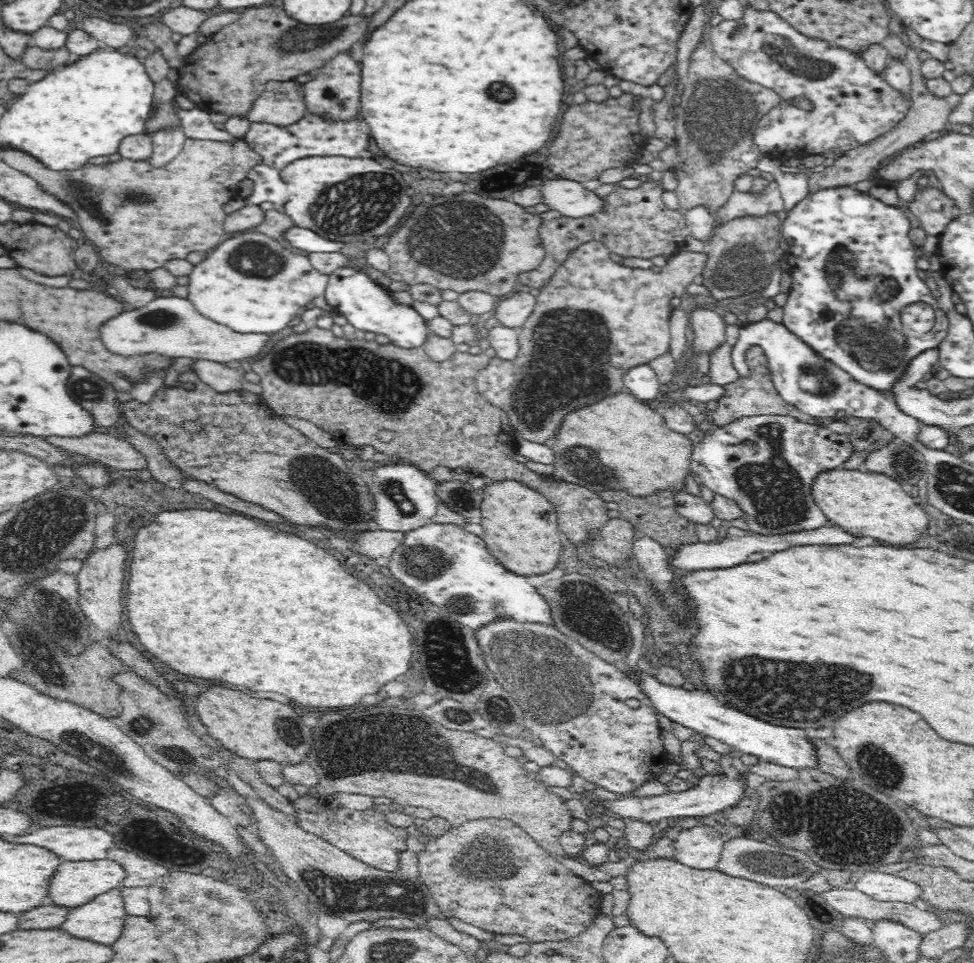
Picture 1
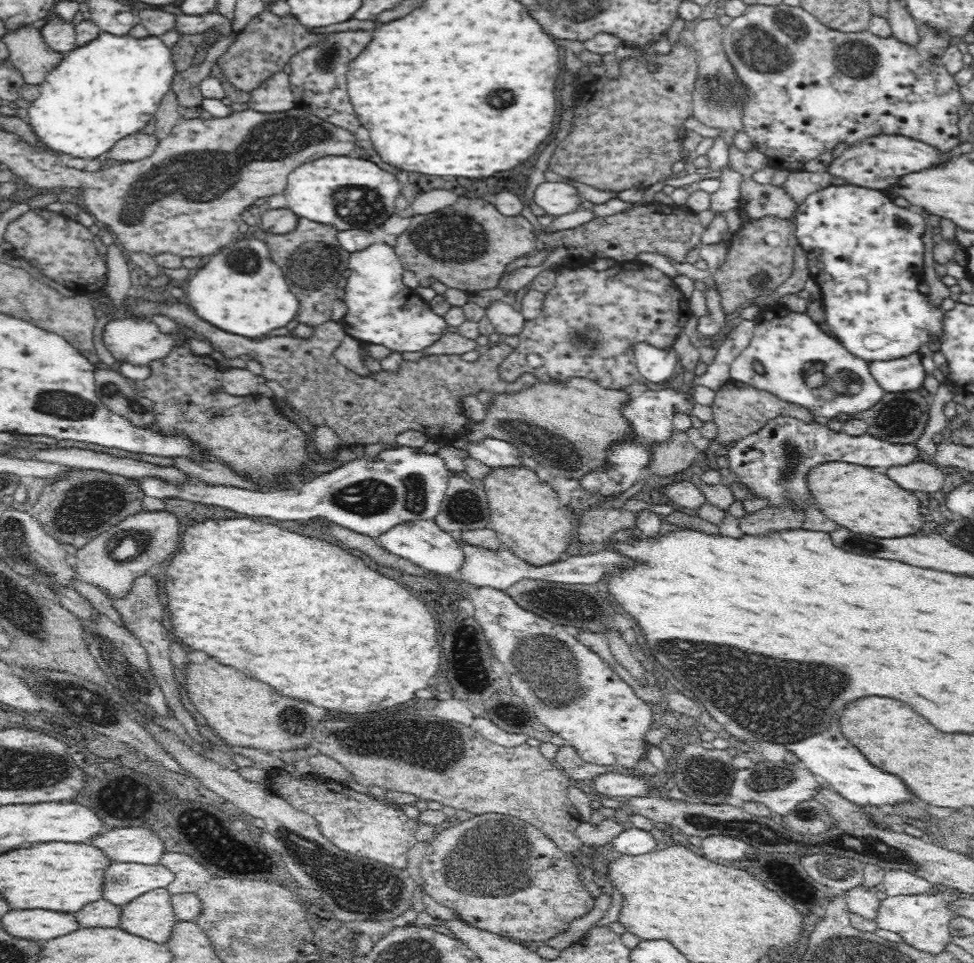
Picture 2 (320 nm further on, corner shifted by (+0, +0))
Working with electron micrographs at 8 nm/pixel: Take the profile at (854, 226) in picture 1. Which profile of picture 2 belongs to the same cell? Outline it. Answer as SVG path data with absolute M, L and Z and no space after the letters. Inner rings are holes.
M848 183L846 185L830 185L822 190L809 194L802 202L796 204L796 210L794 210L792 220L794 221L794 232L792 236L794 237L795 244L800 245L800 248L806 252L806 268L810 272L810 278L820 286L820 292L822 292L822 310L824 310L824 324L826 324L828 336L832 334L835 342L840 344L846 352L854 354L856 358L860 358L860 360L864 360L864 362L869 364L887 363L918 353L922 346L928 346L930 342L934 342L934 338L940 343L945 342L946 311L940 306L934 306L928 299L928 295L918 290L918 285L923 278L921 270L924 264L924 242L922 241L924 218L920 214L910 212L908 208L896 206L880 190L870 190L870 188Z

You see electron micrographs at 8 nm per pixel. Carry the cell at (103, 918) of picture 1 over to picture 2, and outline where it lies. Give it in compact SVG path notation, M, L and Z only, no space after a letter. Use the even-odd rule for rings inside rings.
M164 888L143 891L118 907L115 926L136 938L162 943L170 935L174 913Z

